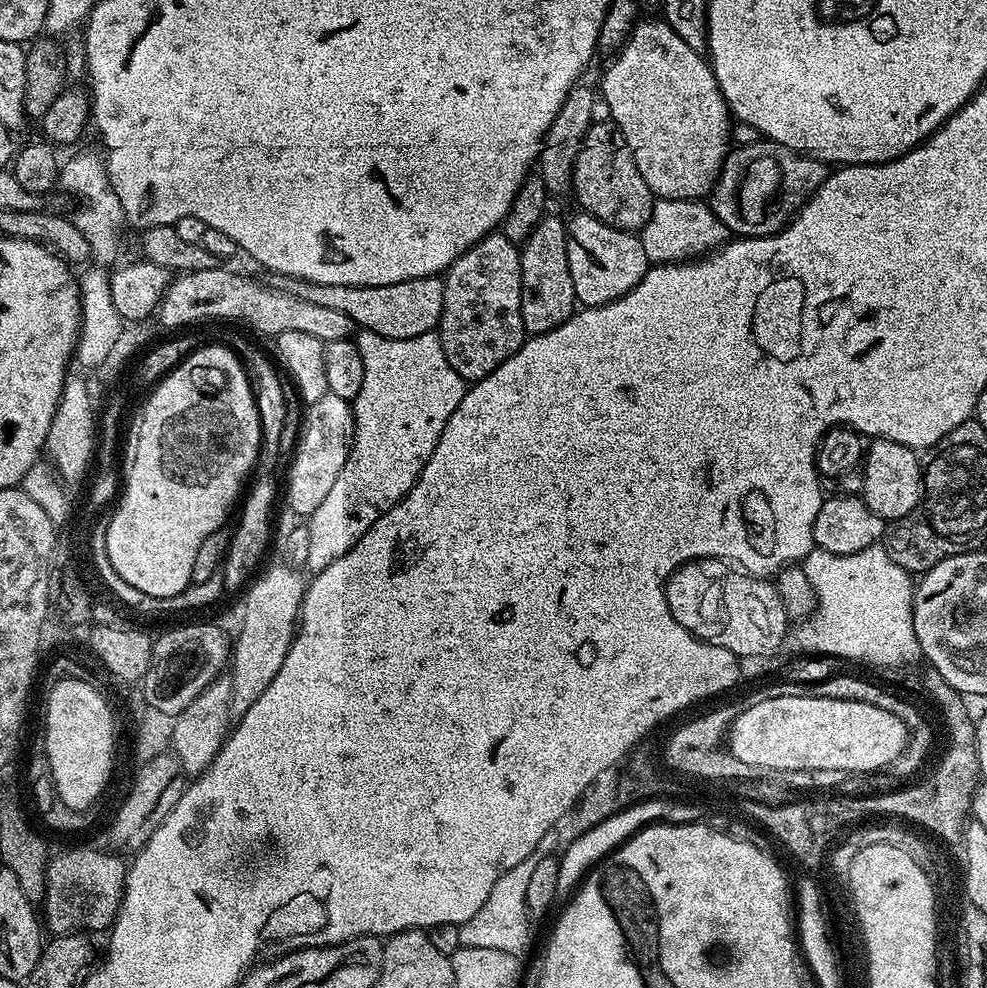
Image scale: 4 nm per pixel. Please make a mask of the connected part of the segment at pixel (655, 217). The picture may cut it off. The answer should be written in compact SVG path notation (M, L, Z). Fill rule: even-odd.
M657 199L650 210L650 218L639 229L642 250L653 265L688 262L693 258L711 254L729 239L730 233L711 207L703 199L661 200Z

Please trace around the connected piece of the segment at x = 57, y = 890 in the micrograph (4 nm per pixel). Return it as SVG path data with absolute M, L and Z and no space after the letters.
M72 848L61 856L53 855L46 870L42 901L43 927L47 931L49 928L53 937L75 933L77 930L91 934L111 929L124 900L125 871L125 861L120 861L108 852L99 852L96 848Z

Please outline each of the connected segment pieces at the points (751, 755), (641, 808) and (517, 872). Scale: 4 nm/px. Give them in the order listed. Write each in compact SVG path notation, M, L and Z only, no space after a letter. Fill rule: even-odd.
M766 698L752 705L741 707L732 727L728 729L726 747L738 762L758 766L769 773L786 771L840 770L853 772L876 772L879 768L892 766L907 746L910 730L890 710L878 710L866 702L839 700L838 698Z
M654 798L650 803L635 804L615 812L613 815L594 825L592 829L576 838L561 855L560 873L558 874L558 893L571 893L583 881L586 873L595 867L603 858L633 835L635 831L650 822L661 821L667 824L688 824L690 820L698 819L699 811L692 803L672 802ZM573 887L573 888L572 888ZM572 888L572 889L571 889Z
M537 851L530 854L530 858L522 858L518 866L506 870L498 882L494 882L494 890L490 890L490 898L486 898L478 914L459 925L460 942L465 948L480 950L506 950L506 954L520 956L528 948L528 920L530 913L526 906L526 889L530 882L534 866L538 866L540 856Z

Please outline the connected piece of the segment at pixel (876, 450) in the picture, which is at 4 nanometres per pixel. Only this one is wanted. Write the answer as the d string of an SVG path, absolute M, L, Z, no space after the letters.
M879 438L867 445L862 461L864 472L864 492L862 499L878 518L885 522L895 522L906 518L920 501L924 499L924 468L918 457L917 449L902 446L902 442L890 442Z

